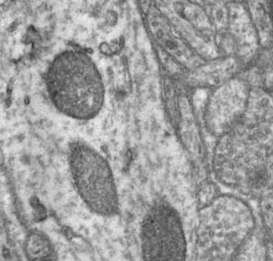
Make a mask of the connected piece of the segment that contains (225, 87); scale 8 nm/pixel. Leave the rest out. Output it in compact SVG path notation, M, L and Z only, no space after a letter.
M235 76L212 88L205 112L208 129L220 137L242 116L250 87L243 76Z

